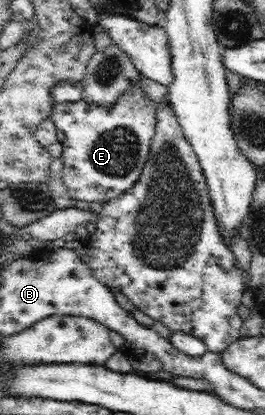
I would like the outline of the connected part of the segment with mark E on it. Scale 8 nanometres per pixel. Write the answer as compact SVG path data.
M140 84L131 86L111 106L77 102L53 104L49 120L65 133L63 154L63 183L69 197L76 201L107 203L131 190L149 160L151 142L157 124L157 104Z

